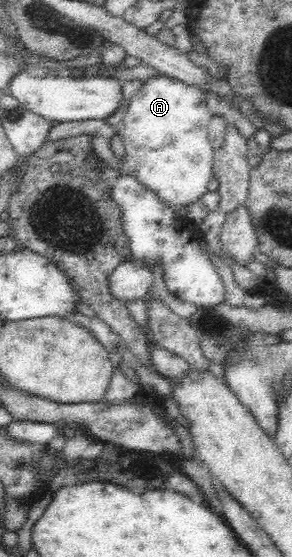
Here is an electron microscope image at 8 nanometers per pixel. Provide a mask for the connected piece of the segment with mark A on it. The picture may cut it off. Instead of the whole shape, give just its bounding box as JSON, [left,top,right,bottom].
[119,74,215,209]

